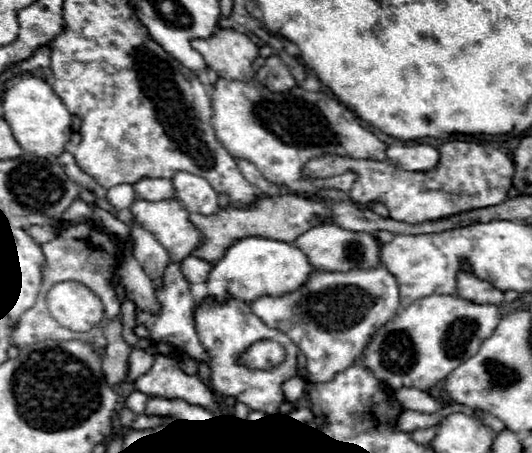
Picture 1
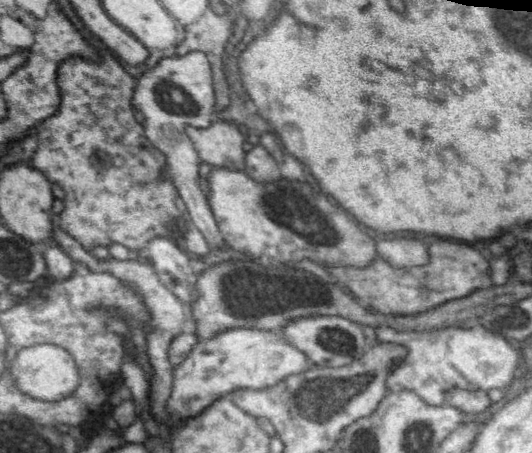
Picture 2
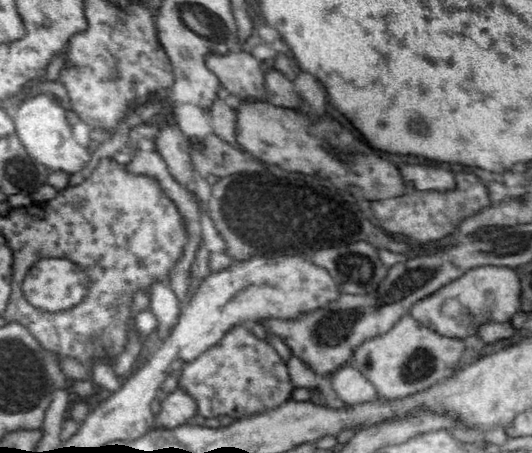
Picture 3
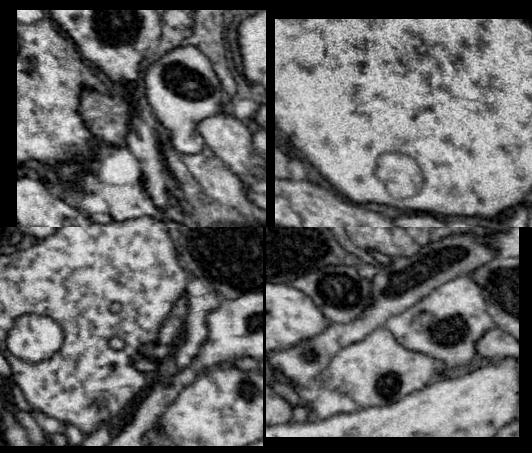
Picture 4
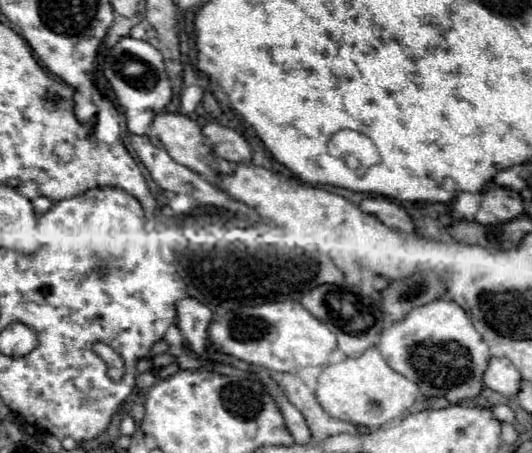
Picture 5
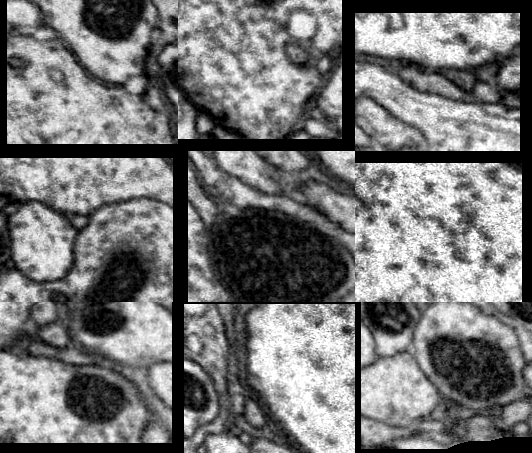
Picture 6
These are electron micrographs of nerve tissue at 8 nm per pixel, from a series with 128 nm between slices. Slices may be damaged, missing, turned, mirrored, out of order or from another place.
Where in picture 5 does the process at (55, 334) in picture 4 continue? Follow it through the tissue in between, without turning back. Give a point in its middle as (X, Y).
(17, 340)

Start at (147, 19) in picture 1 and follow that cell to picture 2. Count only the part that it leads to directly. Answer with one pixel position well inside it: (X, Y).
(179, 93)

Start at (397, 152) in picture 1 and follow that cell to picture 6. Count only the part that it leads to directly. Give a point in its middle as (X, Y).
(435, 83)

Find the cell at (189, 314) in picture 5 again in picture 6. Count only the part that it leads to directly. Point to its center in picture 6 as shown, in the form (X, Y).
(44, 312)

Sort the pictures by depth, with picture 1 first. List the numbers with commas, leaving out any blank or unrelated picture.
1, 2, 3, 4, 5, 6

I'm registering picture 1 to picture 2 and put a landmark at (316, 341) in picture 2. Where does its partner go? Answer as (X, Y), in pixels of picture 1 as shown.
(343, 255)

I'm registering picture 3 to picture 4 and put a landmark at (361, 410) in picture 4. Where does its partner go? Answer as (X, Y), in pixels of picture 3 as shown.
(381, 395)

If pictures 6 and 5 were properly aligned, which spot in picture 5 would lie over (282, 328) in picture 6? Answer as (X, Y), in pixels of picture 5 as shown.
(240, 21)

